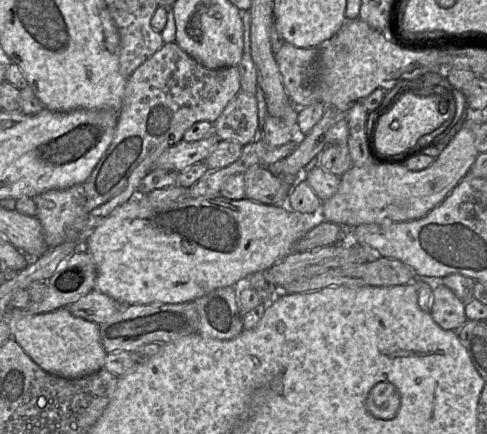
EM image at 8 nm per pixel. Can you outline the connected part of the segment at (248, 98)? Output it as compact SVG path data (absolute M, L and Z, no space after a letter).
M238 92L213 123L213 133L220 141L237 142L242 146L258 137L260 128L256 95Z

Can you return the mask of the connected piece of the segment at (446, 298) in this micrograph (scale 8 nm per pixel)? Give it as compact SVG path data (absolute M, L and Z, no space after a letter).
M436 282L432 292L430 314L445 330L457 330L466 322L465 303L451 289Z

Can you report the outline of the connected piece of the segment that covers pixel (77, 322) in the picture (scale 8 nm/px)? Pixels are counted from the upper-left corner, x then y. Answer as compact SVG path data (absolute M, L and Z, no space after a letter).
M10 307L7 320L11 338L49 374L63 378L80 378L104 366L107 353L101 343L99 325L72 315L65 307L41 314L29 314Z

